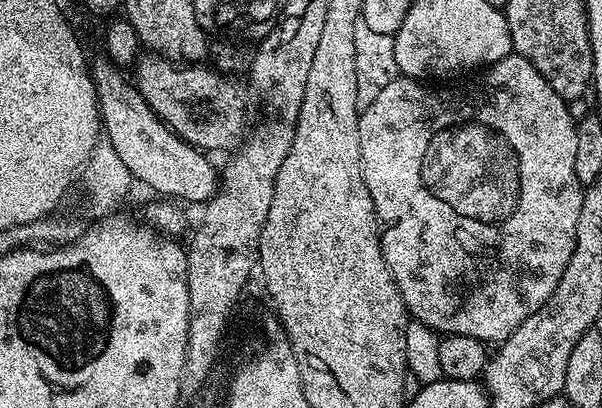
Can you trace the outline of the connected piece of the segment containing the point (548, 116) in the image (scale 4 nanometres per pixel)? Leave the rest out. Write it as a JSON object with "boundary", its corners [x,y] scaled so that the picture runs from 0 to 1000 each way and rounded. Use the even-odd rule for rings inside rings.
{"boundary":[[[855,127],[842,132],[834,147],[817,154],[802,174],[802,181],[804,194],[792,211],[781,213],[779,221],[716,221],[711,213],[716,208],[706,206],[703,199],[661,186],[653,201],[641,206],[641,216],[635,216],[635,225],[628,225],[628,235],[621,235],[621,245],[615,257],[603,262],[595,333],[598,336],[598,390],[601,392],[601,422],[608,441],[608,461],[615,461],[615,480],[625,512],[625,532],[635,556],[630,566],[631,615],[641,637],[651,684],[658,691],[658,703],[668,725],[671,752],[678,760],[679,772],[689,787],[708,794],[733,824],[759,819],[761,824],[786,826],[806,843],[817,843],[817,838],[819,843],[829,843],[847,826],[882,770],[894,765],[894,755],[900,755],[900,745],[907,745],[907,735],[920,716],[920,706],[927,706],[927,686],[934,686],[934,667],[940,667],[940,637],[947,637],[947,618],[953,618],[953,569],[960,559],[960,520],[967,520],[970,466],[960,439],[955,436],[953,382],[958,375],[958,301],[947,284],[945,252],[939,250],[934,235],[927,235],[927,225],[920,225],[920,216],[914,216],[914,206],[897,184],[894,167],[887,167],[887,157],[880,157],[880,147],[874,147],[867,135]],[[787,265],[791,265],[794,294],[807,299],[807,304],[817,304],[824,319],[831,319],[837,328],[837,373],[854,373],[847,382],[837,382],[834,397],[821,397],[821,412],[847,412],[847,422],[854,426],[854,441],[857,441],[850,480],[844,480],[844,520],[834,505],[841,480],[827,480],[824,520],[814,525],[814,529],[804,529],[804,534],[784,529],[781,515],[774,515],[774,490],[767,490],[767,500],[761,500],[757,510],[754,510],[754,490],[751,490],[751,500],[741,495],[738,480],[744,480],[744,466],[734,466],[734,480],[711,480],[708,466],[698,466],[698,441],[691,441],[698,431],[688,431],[688,407],[691,402],[698,407],[698,377],[704,373],[708,343],[714,333],[711,299],[718,299],[718,275],[728,270],[728,289],[734,284],[738,299],[748,299],[748,294],[761,294],[764,284],[781,284],[781,270],[787,270]]]}

